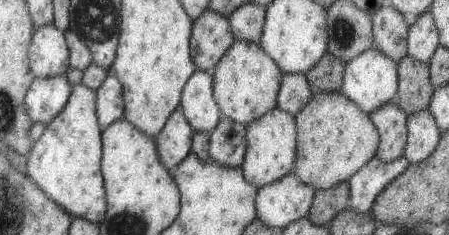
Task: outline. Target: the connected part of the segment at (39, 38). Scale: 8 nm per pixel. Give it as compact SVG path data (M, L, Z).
M54 23L35 27L28 58L31 71L38 78L66 73L70 66L65 32Z

